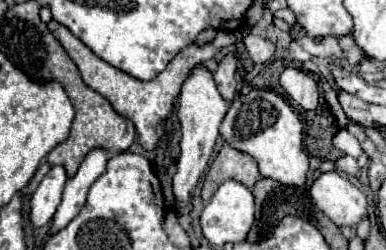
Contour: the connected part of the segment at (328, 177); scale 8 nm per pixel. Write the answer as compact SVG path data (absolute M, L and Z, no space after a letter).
M336 170L324 172L314 180L310 198L336 226L356 228L368 216L364 192Z

